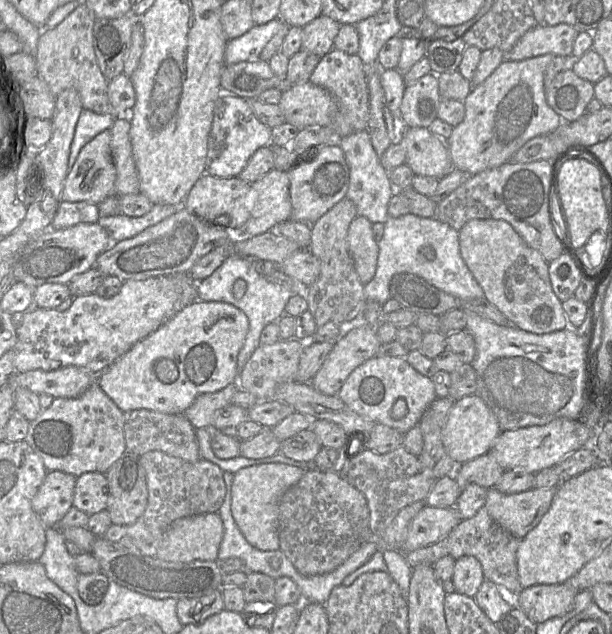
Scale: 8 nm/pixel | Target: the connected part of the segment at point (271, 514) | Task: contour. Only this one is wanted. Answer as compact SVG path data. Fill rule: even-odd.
M283 463L253 465L234 473L231 510L233 518L253 547L262 551L279 550L278 515L279 502L283 494L298 483L305 470Z

